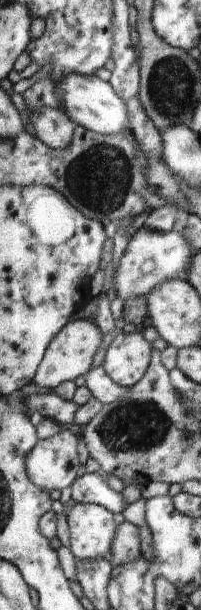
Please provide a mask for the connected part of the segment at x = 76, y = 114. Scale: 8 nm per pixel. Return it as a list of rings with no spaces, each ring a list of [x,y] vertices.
[[[70,74],[62,78],[58,84],[62,96],[63,111],[76,125],[85,127],[97,134],[119,134],[130,129],[130,115],[125,99],[119,96],[109,82],[102,81],[97,76]]]

